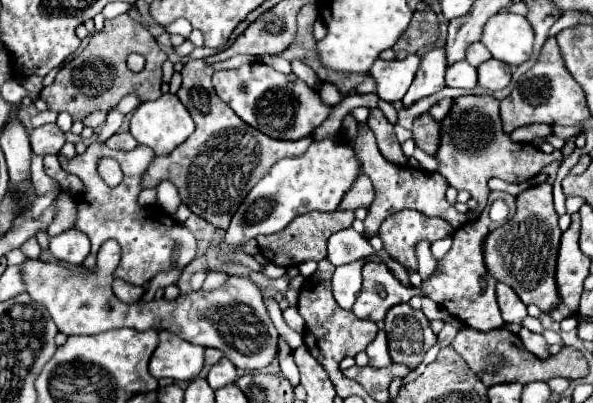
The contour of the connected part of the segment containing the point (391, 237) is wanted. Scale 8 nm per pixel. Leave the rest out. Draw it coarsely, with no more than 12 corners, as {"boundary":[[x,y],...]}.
{"boundary":[[405,209],[379,237],[395,261],[415,271],[415,243],[453,235],[445,219]]}

